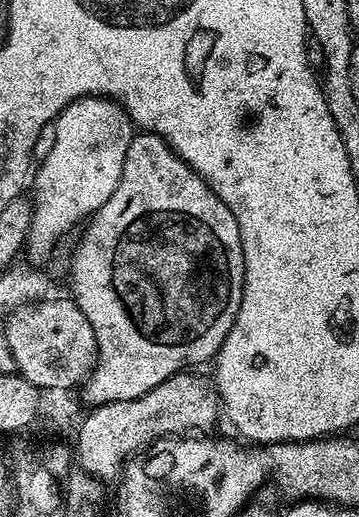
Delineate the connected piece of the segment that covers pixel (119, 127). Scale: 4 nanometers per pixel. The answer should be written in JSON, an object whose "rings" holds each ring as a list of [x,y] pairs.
{"rings":[[[90,95],[83,101],[71,103],[54,120],[55,127],[56,136],[52,139],[52,148],[45,153],[40,168],[38,163],[30,179],[32,224],[28,231],[26,253],[34,259],[46,258],[60,235],[66,234],[75,223],[83,224],[85,220],[95,215],[98,209],[102,209],[106,201],[110,201],[110,193],[118,189],[118,181],[122,177],[122,165],[126,165],[126,149],[130,149],[130,141],[134,134],[132,118],[124,112],[119,103],[114,102],[113,99],[105,99],[103,95]]]}

